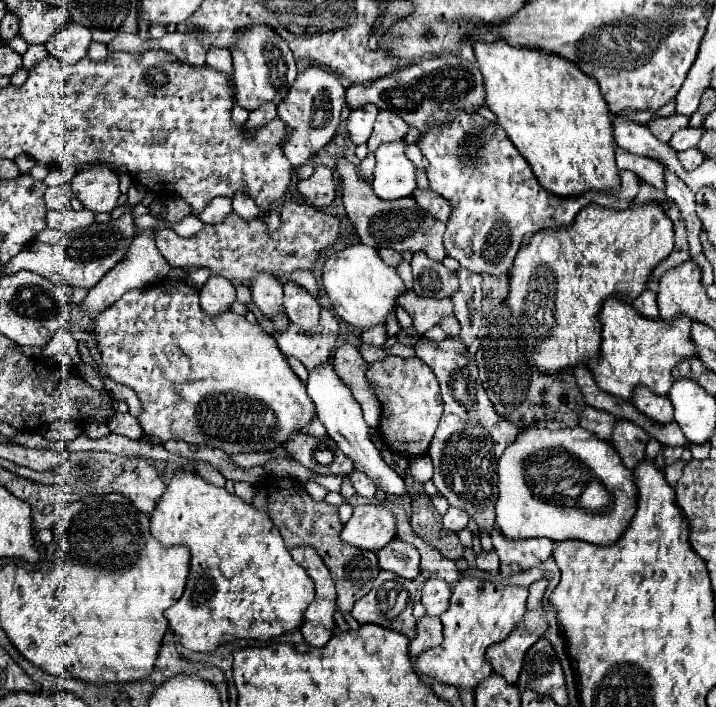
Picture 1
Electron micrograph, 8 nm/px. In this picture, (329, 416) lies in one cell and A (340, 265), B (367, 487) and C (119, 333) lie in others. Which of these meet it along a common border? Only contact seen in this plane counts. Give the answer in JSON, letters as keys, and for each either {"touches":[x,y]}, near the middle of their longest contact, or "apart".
{"A":"apart","B":{"touches":[368,477]},"C":{"touches":[310,398]}}

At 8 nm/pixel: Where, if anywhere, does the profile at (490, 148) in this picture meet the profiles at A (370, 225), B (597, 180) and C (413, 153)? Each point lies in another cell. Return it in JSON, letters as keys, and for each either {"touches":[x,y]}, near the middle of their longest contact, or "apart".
{"A":{"touches":[443,240]},"B":{"touches":[538,179]},"C":{"touches":[422,155]}}

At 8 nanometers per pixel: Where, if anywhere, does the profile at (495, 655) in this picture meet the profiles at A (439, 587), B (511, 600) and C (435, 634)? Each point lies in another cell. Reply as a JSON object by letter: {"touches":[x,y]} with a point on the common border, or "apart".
{"A":"apart","B":{"touches":[508,634]},"C":"apart"}

